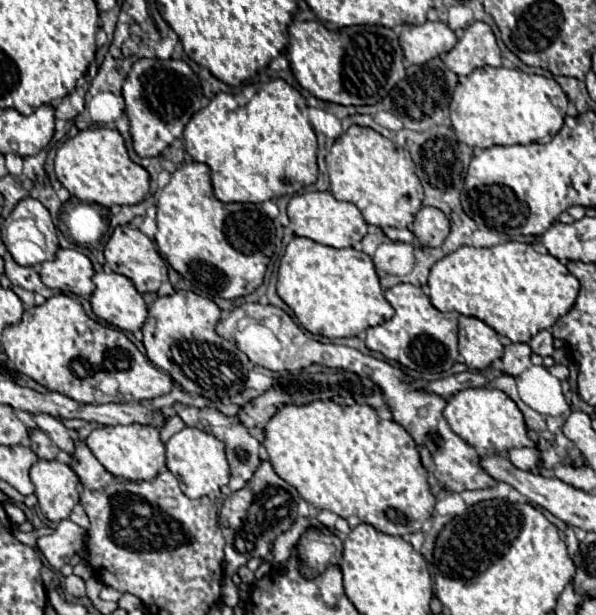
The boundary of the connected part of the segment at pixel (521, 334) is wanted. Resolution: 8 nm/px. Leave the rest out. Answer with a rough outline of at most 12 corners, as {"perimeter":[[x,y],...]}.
{"perimeter":[[529,243],[465,245],[431,267],[431,303],[527,343],[579,281]]}

